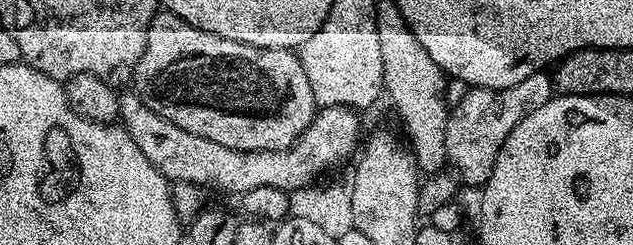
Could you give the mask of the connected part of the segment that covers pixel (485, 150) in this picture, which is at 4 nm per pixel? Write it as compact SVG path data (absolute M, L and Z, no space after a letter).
M549 72L528 75L516 87L503 89L471 88L460 103L450 109L448 127L444 131L444 151L449 168L463 186L481 187L492 175L492 167L496 163L496 155L500 155L500 147L504 147L504 139L520 123L524 114L536 111L536 107L544 107L548 99L555 96L554 82Z

